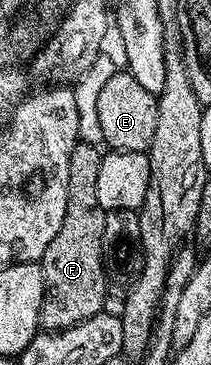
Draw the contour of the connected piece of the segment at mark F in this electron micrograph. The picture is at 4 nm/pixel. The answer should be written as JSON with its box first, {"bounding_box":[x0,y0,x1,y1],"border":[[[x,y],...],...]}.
{"bounding_box":[41,140,107,332],"border":[[[85,140],[78,141],[71,154],[71,172],[67,176],[67,212],[63,216],[63,224],[59,232],[55,232],[55,240],[47,244],[47,252],[41,257],[41,271],[45,281],[45,303],[41,309],[41,330],[52,332],[66,330],[83,320],[93,318],[105,308],[107,279],[103,264],[103,224],[106,210],[99,204],[99,164],[102,151],[96,150]]]}

